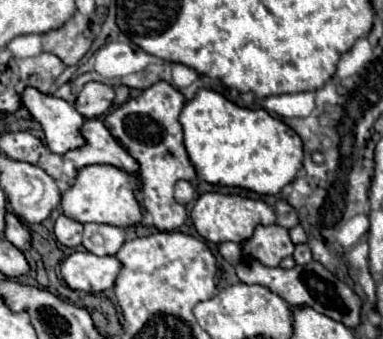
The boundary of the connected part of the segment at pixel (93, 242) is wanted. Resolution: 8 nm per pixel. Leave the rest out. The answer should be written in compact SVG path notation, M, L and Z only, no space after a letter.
M87 223L83 233L83 247L93 255L115 255L125 243L125 231L113 225Z

